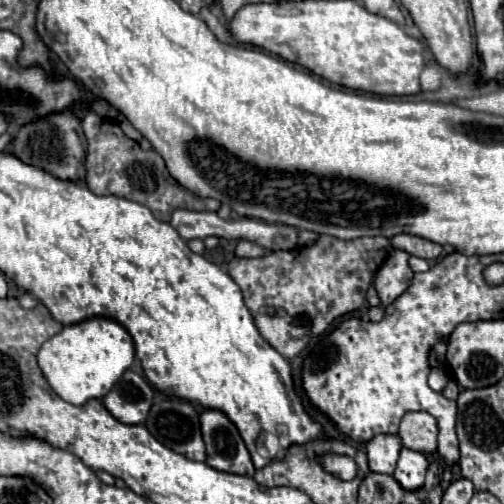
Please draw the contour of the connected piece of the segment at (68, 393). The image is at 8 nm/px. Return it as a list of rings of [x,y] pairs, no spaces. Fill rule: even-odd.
[[[90,317],[90,319],[84,319],[74,325],[64,325],[62,331],[56,333],[54,337],[46,339],[38,351],[38,365],[40,365],[48,385],[52,387],[52,391],[58,397],[62,397],[64,401],[68,401],[72,405],[82,405],[88,399],[102,399],[112,389],[112,385],[122,377],[126,367],[132,365],[132,361],[134,361],[134,341],[132,341],[130,333],[126,331],[124,325],[120,325],[118,321],[108,319],[108,317]]]

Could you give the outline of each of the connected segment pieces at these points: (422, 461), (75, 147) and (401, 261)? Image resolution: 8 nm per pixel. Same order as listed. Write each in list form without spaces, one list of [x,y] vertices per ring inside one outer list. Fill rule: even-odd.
[[[402,449],[394,471],[394,479],[402,485],[402,489],[418,491],[424,485],[426,467],[428,467],[428,459],[424,453]]]
[[[62,111],[56,115],[50,115],[46,119],[40,119],[36,123],[24,125],[16,131],[16,139],[10,145],[10,151],[22,159],[28,165],[36,165],[48,173],[52,173],[58,179],[68,179],[68,181],[84,181],[86,169],[84,169],[84,143],[80,137],[78,129],[78,119],[72,111]]]
[[[390,251],[388,259],[382,263],[376,275],[376,291],[378,297],[384,303],[392,303],[402,295],[402,291],[408,287],[412,279],[412,269],[408,267],[408,253],[406,251]]]

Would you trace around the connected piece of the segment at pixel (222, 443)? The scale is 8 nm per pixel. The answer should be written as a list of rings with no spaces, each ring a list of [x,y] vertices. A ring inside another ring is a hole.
[[[204,409],[200,413],[200,423],[208,451],[206,463],[220,471],[252,477],[254,465],[236,425],[222,411],[214,409]]]

